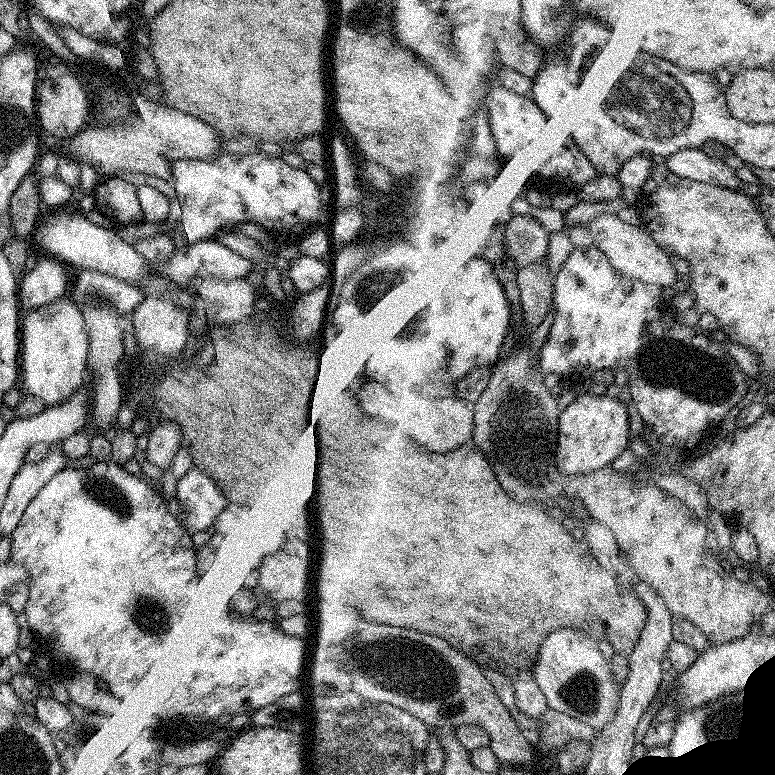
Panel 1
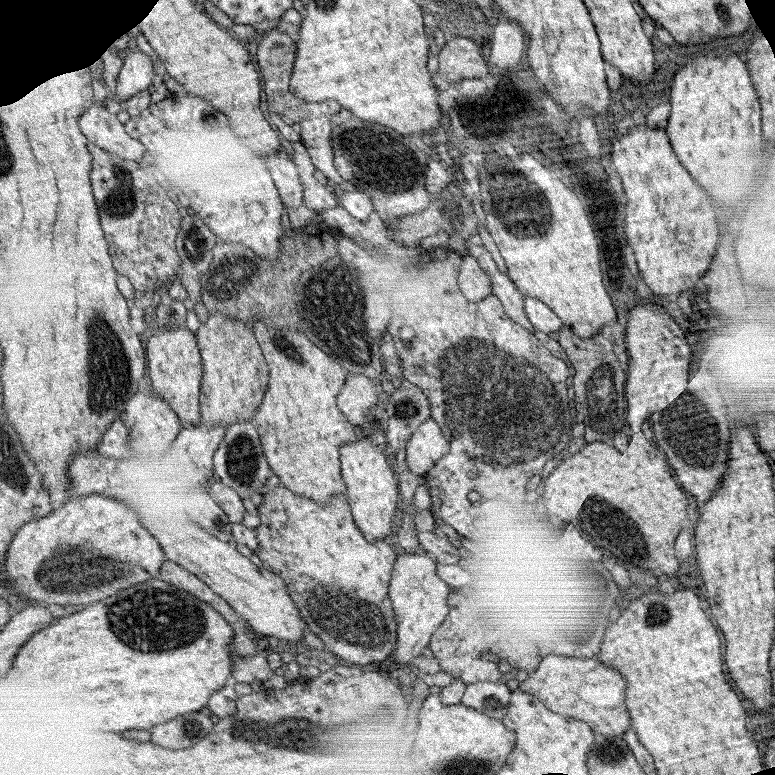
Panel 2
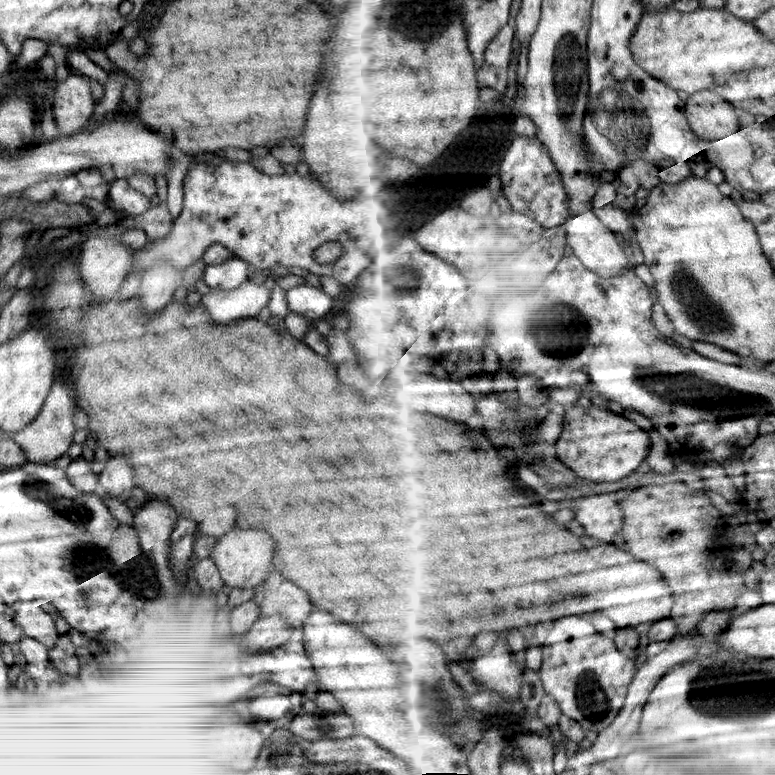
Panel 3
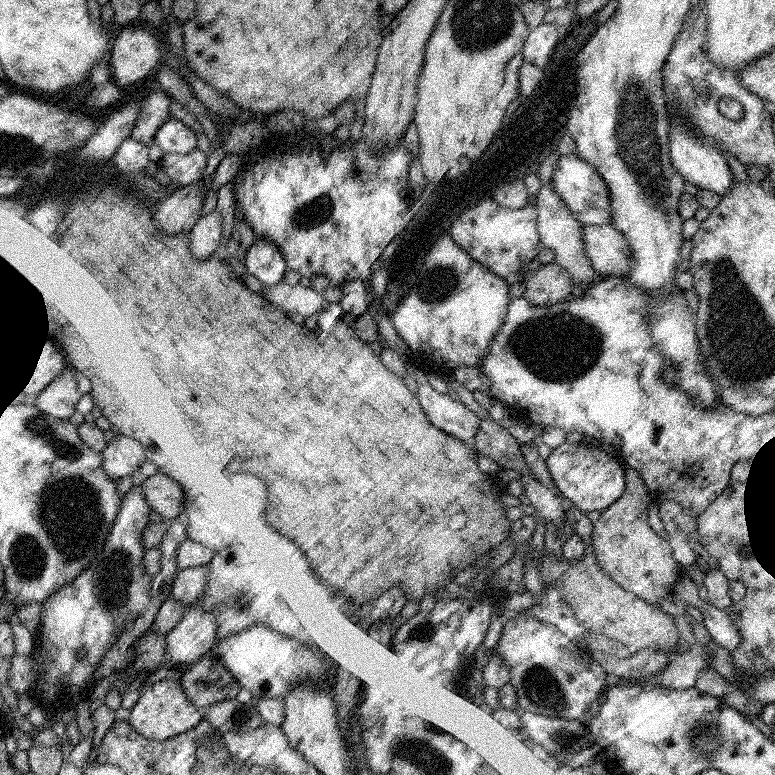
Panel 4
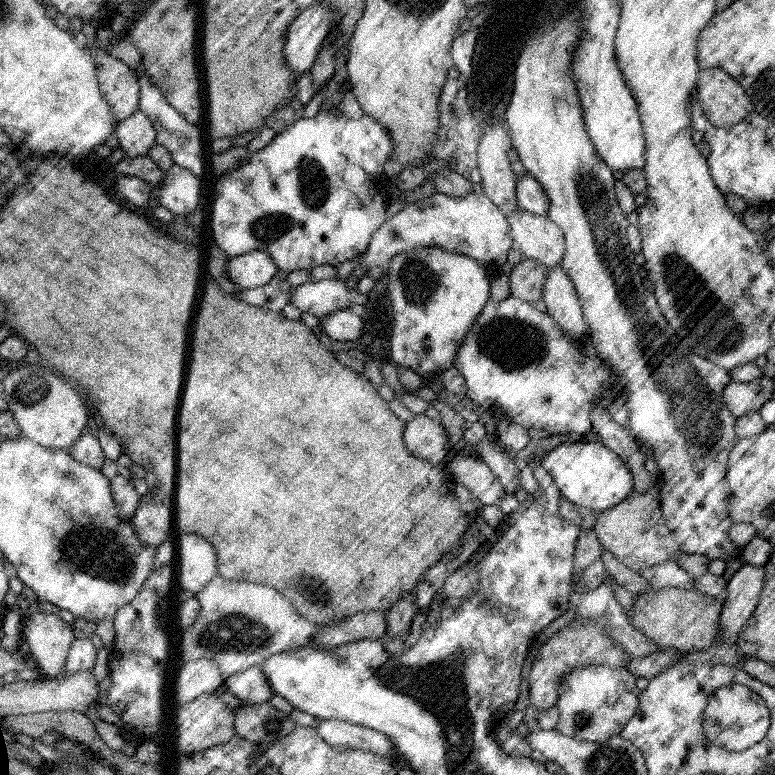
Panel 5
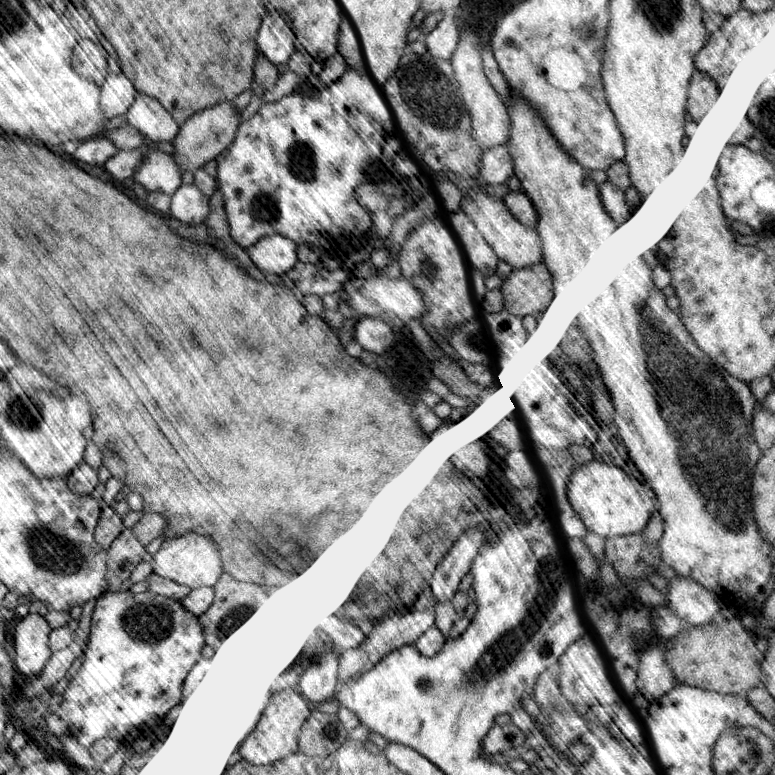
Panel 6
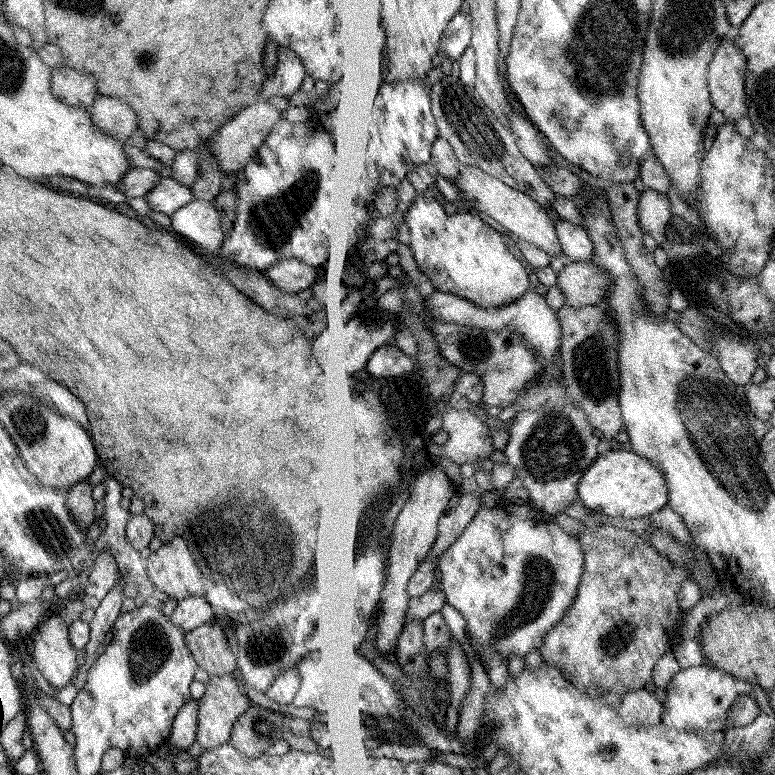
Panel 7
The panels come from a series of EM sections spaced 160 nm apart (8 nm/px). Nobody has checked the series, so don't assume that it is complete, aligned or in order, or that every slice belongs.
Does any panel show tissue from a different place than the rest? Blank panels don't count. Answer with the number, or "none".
2

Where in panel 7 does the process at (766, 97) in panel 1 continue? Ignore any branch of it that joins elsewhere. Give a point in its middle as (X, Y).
(726, 74)

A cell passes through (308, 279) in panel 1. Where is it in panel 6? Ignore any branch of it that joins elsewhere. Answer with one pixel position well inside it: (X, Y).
(374, 336)

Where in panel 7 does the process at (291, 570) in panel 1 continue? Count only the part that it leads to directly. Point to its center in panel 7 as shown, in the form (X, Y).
(175, 568)

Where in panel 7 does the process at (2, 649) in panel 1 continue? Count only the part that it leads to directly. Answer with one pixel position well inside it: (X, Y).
(56, 656)

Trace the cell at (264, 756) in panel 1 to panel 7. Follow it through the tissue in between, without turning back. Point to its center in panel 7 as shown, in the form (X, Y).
(224, 700)

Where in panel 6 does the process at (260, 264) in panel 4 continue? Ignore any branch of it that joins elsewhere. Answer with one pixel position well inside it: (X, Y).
(274, 255)

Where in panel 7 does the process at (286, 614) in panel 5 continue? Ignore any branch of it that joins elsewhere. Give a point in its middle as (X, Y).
(215, 647)

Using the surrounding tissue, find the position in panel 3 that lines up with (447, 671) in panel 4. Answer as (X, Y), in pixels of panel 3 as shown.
(512, 702)

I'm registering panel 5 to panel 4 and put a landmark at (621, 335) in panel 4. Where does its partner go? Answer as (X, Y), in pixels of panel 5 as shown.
(584, 328)

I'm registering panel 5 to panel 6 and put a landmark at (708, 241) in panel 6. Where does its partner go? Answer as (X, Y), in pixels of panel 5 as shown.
(691, 225)

